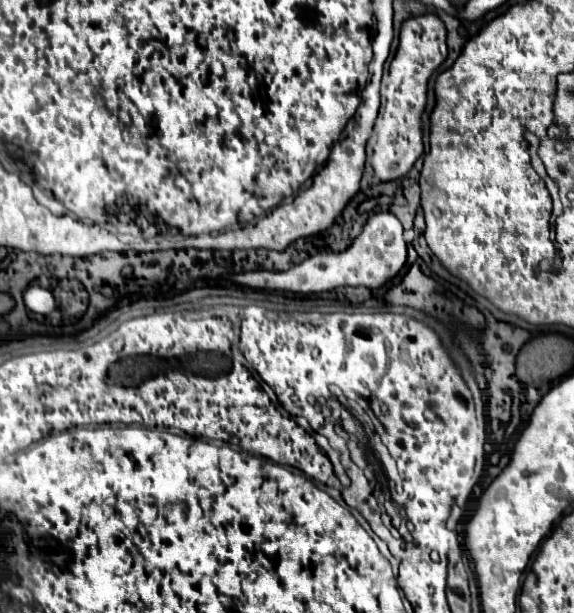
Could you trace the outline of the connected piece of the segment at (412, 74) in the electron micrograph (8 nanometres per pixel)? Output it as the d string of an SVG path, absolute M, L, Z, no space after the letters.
M434 13L410 17L400 27L398 51L390 63L390 85L386 89L386 109L376 127L376 145L372 151L372 169L378 179L398 179L406 175L414 161L422 155L422 127L420 115L426 105L426 91L430 75L446 59L446 27Z

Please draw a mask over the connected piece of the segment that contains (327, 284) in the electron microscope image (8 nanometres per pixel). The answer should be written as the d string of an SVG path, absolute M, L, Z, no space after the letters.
M376 213L368 219L362 233L356 237L352 247L342 253L314 255L288 271L252 271L238 273L230 281L246 285L252 289L272 289L272 291L292 291L292 293L322 293L336 287L368 287L378 289L390 281L406 263L406 241L402 223L392 213Z

